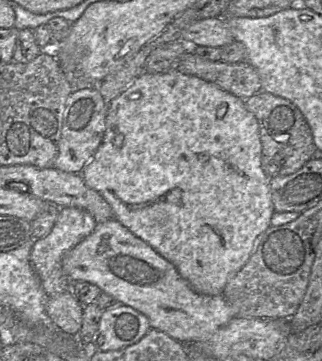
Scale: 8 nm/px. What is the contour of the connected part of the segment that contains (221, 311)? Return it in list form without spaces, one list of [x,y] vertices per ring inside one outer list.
[[[115,219],[96,223],[93,232],[63,256],[62,270],[71,282],[95,284],[102,292],[144,314],[149,319],[151,328],[165,332],[185,345],[209,340],[218,329],[234,318],[234,313],[223,295],[209,296],[195,292],[171,262]]]

